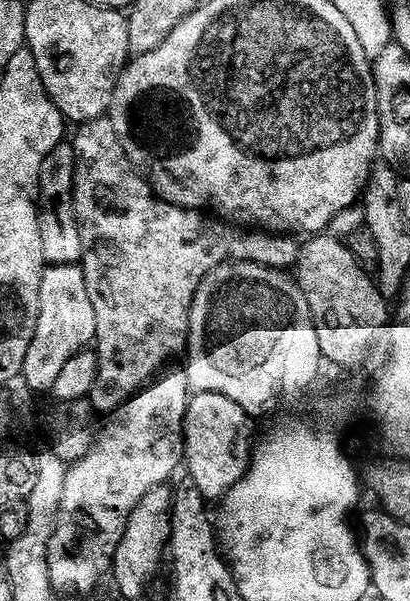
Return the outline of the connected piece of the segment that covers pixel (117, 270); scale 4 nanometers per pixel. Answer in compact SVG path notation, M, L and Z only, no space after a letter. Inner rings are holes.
M108 116L80 123L76 130L77 135L71 138L75 168L73 207L81 228L81 245L85 247L79 265L87 280L91 308L95 308L95 336L91 346L97 356L97 371L87 401L96 413L98 410L109 414L112 410L120 411L166 365L168 358L176 354L178 357L184 351L189 341L191 300L207 272L227 261L254 262L288 271L296 267L301 242L292 234L256 228L244 230L212 213L182 206L162 196L129 157Z

